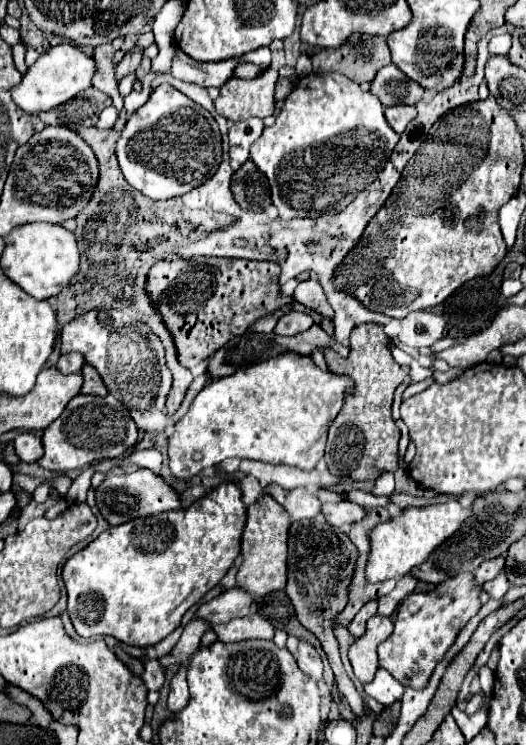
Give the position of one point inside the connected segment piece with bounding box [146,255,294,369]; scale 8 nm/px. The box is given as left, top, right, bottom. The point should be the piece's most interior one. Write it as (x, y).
(205, 301)

